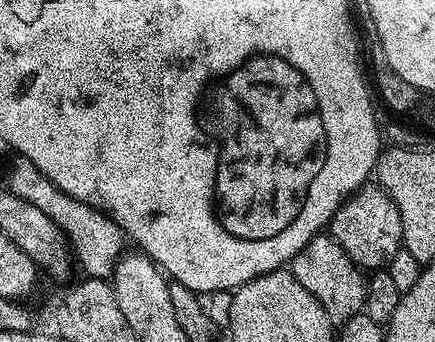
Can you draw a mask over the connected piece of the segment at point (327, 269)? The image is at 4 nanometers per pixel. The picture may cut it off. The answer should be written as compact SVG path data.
M322 232L310 240L301 251L293 257L291 269L295 280L323 304L323 312L334 324L351 320L351 316L362 313L365 309L366 275L362 267L343 252L343 248L328 233Z

